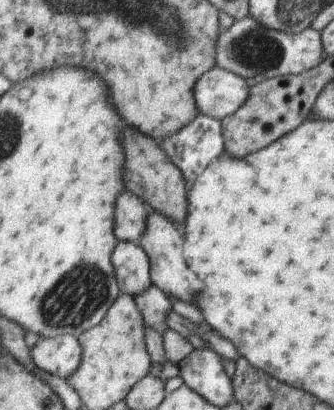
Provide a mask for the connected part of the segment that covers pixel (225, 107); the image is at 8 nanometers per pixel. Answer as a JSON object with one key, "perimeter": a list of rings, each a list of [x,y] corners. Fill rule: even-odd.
{"perimeter":[[[220,67],[205,72],[194,86],[194,101],[199,113],[223,120],[247,101],[245,79]]]}

